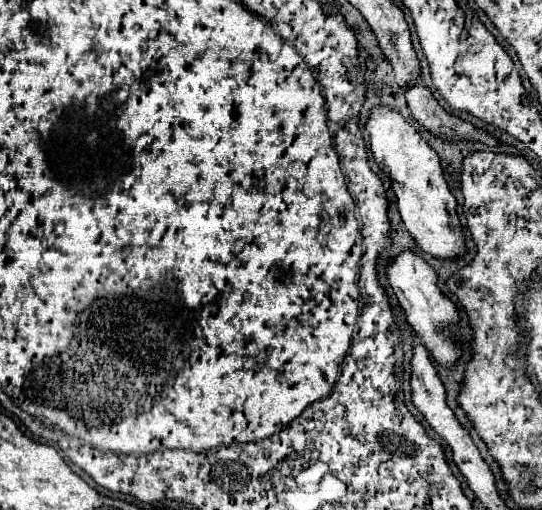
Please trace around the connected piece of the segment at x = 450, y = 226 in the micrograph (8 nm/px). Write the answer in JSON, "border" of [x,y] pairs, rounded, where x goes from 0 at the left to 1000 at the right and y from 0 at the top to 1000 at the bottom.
{"border":[[[686,210],[672,241],[683,265],[683,292],[697,327],[723,351],[723,371],[734,390],[738,425],[768,469],[771,484],[808,508],[834,508],[856,496],[849,429],[841,422],[841,390],[827,371],[812,308],[779,265],[749,241],[745,225],[720,210]]]}

